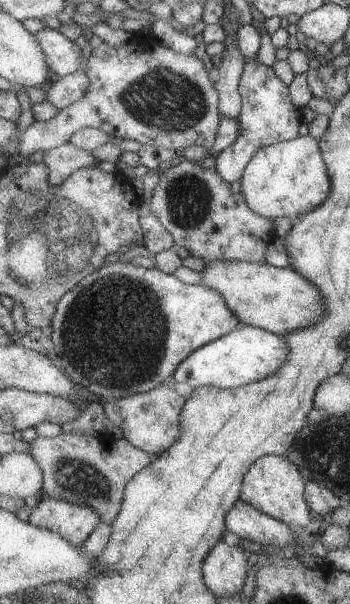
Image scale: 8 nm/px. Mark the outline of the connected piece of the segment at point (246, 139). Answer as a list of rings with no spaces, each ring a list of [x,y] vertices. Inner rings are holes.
[[[251,24],[242,25],[242,28],[236,32],[236,37],[245,63],[239,88],[242,95],[242,112],[237,118],[239,120],[239,135],[228,148],[216,156],[216,170],[230,184],[234,184],[236,180],[242,180],[248,164],[263,148],[270,147],[277,142],[283,143],[298,138],[298,130],[300,130],[300,123],[302,123],[300,109],[291,97],[289,86],[282,83],[273,67],[256,61],[259,34],[255,28]]]

